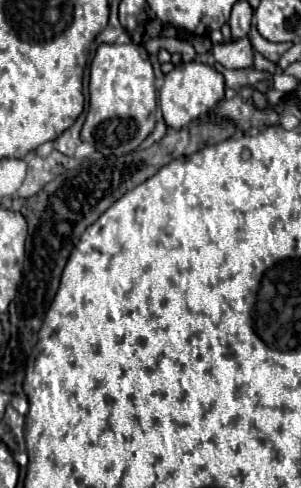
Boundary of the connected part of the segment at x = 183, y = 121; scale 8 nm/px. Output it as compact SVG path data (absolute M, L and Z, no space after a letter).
M190 61L190 63L176 65L164 77L164 85L160 89L158 99L160 99L160 109L166 125L172 129L182 129L190 121L212 111L218 105L218 101L222 101L222 97L224 97L224 75L206 63Z

